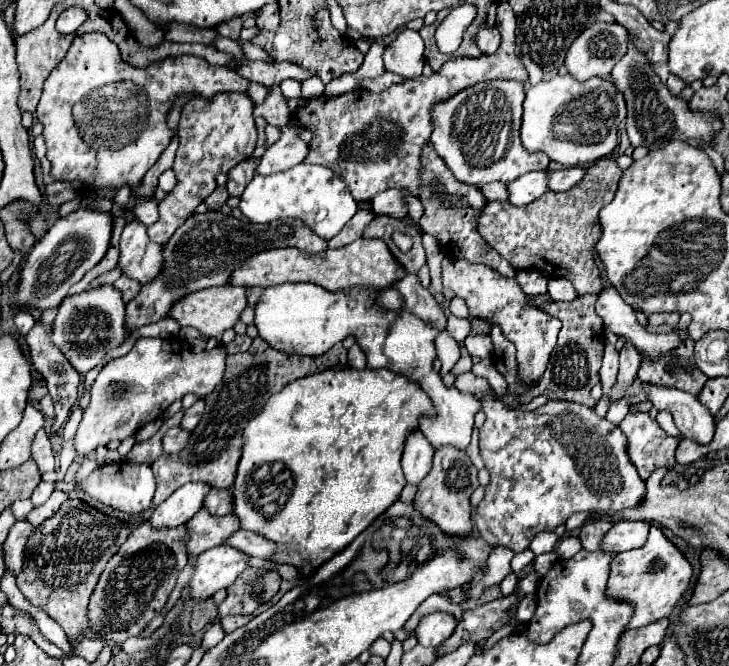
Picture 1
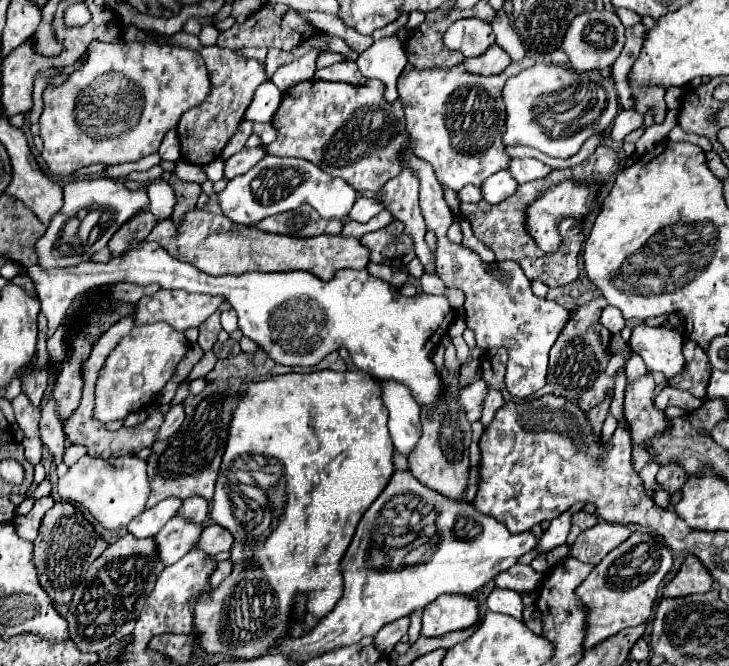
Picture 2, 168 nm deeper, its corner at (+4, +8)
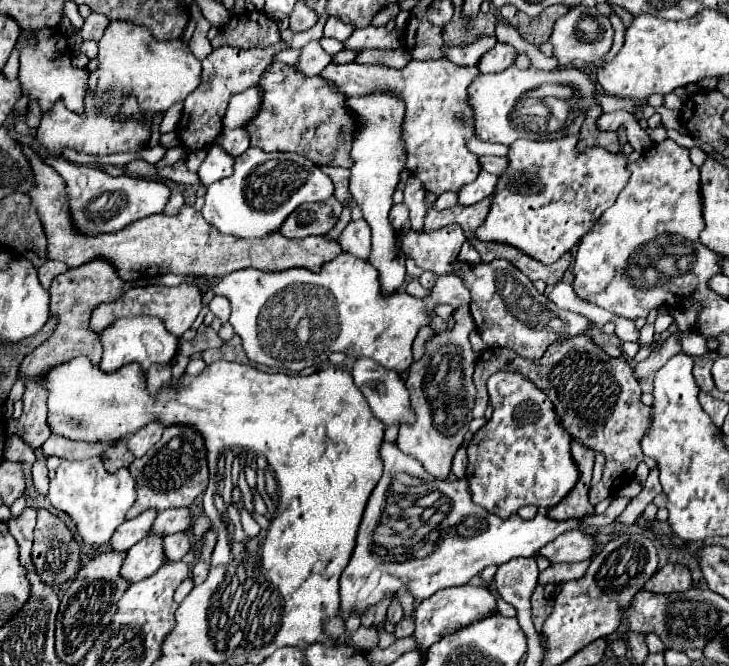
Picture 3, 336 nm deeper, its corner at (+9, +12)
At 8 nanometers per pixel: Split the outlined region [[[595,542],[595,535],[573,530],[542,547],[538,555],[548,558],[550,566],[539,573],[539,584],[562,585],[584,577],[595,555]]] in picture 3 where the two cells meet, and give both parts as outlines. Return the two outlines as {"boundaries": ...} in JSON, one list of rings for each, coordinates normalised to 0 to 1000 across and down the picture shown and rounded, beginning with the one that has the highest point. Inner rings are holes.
{"boundaries":[[[[786,796],[765,805],[760,814],[743,821],[738,833],[752,838],[756,847],[793,845],[816,833],[816,803]]],[[[811,839],[793,845],[756,847],[739,860],[739,877],[745,877],[745,880],[750,877],[771,878],[774,874],[781,874],[781,871],[798,868],[804,863],[809,845]]]]}

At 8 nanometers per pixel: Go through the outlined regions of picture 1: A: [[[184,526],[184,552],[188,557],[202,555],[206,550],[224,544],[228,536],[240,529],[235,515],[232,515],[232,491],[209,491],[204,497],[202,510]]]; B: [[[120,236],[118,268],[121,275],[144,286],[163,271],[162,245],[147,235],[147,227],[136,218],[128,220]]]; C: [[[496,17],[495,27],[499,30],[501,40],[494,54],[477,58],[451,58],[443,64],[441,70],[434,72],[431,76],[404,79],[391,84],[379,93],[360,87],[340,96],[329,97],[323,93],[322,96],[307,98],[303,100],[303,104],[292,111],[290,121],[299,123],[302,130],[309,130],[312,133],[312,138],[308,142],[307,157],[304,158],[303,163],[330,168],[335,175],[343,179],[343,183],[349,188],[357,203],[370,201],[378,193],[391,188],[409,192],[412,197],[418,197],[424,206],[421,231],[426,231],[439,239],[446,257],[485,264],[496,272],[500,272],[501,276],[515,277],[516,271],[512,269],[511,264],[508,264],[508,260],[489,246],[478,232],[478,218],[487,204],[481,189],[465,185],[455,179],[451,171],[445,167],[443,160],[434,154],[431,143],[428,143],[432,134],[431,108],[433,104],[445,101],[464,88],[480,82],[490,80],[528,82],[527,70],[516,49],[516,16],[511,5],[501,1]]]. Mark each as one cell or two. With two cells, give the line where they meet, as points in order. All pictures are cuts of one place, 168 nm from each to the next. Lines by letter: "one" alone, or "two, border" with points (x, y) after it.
A: two, border (202, 509), (211, 515), (231, 514)
B: one
C: two, border (427, 142), (423, 146), (421, 153), (422, 170), (418, 196)

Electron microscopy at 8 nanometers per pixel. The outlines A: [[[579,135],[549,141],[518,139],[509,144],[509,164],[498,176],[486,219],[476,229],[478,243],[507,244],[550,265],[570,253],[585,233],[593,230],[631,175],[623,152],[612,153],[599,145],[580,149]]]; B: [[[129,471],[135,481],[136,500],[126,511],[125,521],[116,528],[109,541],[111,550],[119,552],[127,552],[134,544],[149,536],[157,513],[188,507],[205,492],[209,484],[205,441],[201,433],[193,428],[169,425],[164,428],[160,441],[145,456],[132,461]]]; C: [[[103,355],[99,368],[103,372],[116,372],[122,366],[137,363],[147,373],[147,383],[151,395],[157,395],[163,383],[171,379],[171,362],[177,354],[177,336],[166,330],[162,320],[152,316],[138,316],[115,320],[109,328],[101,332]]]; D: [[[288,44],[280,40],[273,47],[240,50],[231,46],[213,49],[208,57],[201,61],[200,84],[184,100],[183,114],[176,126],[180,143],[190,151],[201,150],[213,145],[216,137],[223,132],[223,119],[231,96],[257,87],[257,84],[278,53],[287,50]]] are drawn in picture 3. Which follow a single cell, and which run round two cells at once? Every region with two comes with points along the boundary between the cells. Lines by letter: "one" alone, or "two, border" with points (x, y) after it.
A: one
B: two, border (156, 513), (152, 508), (149, 508), (125, 520)
C: two, border (170, 363), (160, 364), (155, 362), (145, 371)
D: one

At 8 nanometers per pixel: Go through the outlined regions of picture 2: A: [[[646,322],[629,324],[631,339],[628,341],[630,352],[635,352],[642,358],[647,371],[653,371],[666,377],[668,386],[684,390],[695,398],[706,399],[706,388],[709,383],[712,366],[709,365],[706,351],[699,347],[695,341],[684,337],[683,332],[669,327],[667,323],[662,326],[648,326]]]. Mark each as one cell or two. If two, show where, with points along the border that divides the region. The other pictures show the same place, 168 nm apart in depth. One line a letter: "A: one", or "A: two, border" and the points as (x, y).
A: two, border (684, 337), (681, 344), (681, 352), (685, 360), (683, 367), (677, 374), (666, 379)

